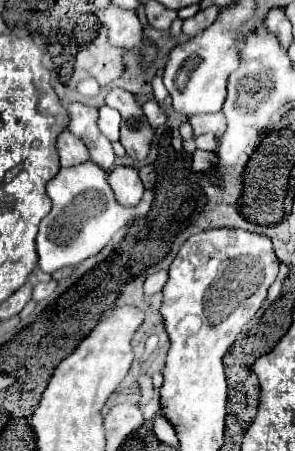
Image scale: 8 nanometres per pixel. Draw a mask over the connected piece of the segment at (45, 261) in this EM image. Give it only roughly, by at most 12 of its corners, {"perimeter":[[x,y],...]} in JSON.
{"perimeter":[[94,162],[48,182],[38,266],[48,274],[98,254],[144,216],[118,206]]}

